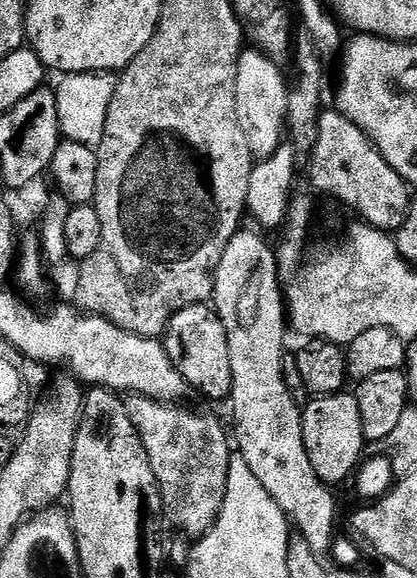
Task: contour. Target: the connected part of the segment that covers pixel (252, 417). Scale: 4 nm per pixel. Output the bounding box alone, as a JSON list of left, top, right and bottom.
[211,228,337,559]

